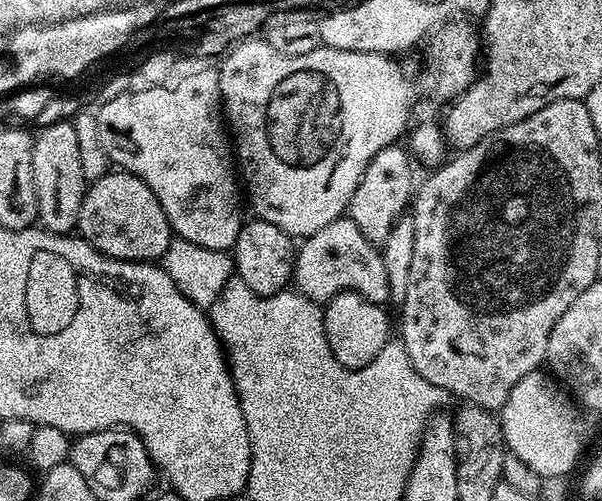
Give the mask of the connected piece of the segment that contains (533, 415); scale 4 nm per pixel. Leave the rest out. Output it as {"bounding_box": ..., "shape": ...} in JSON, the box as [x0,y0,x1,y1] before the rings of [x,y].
{"bounding_box":[498,369,586,481],"shape":[[[537,369],[510,389],[510,397],[498,412],[498,426],[504,432],[505,448],[548,481],[555,475],[570,474],[586,451],[580,443],[580,415],[569,402],[571,396],[551,374]]]}

